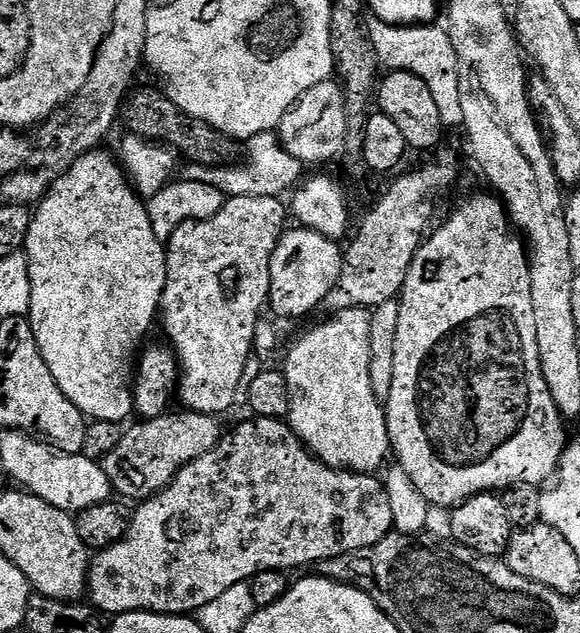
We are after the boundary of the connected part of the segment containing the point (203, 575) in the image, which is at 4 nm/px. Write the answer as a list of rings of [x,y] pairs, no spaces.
[[[257,416],[252,421],[244,421],[237,427],[233,433],[225,432],[220,438],[220,442],[215,445],[210,451],[206,451],[206,455],[202,455],[198,459],[194,459],[190,464],[182,469],[166,488],[161,493],[156,493],[153,497],[147,498],[135,506],[132,522],[126,531],[126,535],[121,541],[110,546],[108,549],[101,549],[91,558],[88,567],[88,587],[86,590],[87,596],[90,598],[91,604],[95,605],[102,613],[109,615],[119,615],[122,613],[166,613],[169,615],[194,615],[199,609],[206,607],[208,603],[213,603],[214,599],[218,599],[220,595],[229,591],[230,587],[235,584],[242,584],[244,582],[251,582],[253,577],[258,576],[262,571],[270,571],[271,569],[279,569],[281,571],[293,571],[292,569],[300,569],[303,565],[312,565],[312,567],[319,566],[322,561],[329,561],[338,555],[346,555],[350,551],[362,551],[362,547],[374,547],[374,543],[378,543],[382,539],[386,539],[388,533],[393,532],[394,516],[390,509],[390,499],[387,498],[387,491],[385,489],[385,482],[379,476],[370,473],[351,473],[348,469],[335,469],[326,463],[322,463],[313,455],[309,449],[305,449],[303,443],[300,441],[300,436],[292,430],[291,425],[287,420],[280,420],[278,418],[266,418]]]

